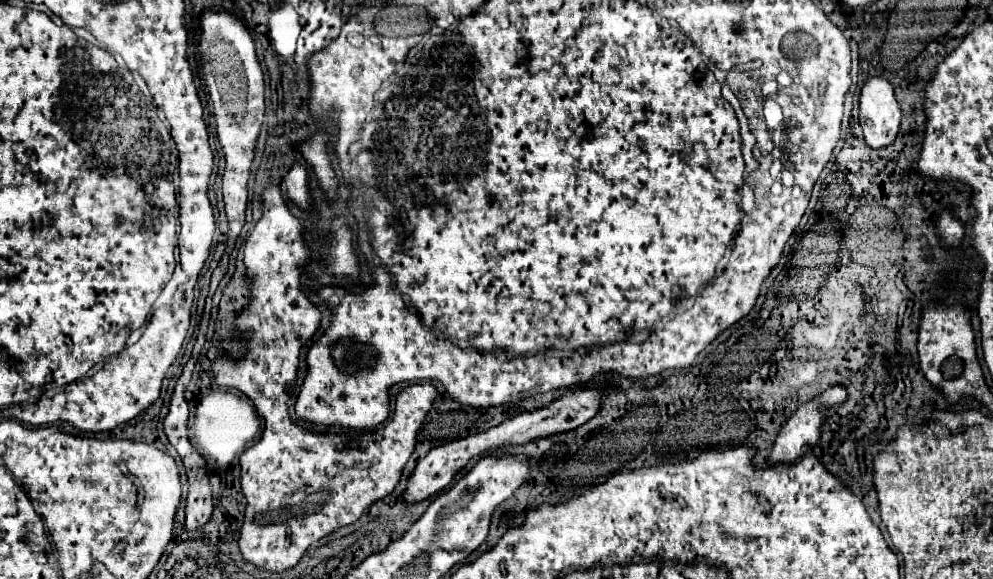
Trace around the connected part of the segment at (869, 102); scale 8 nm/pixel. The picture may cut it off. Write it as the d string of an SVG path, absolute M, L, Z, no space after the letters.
M885 76L865 80L859 96L859 124L871 148L891 144L899 132L901 108L895 100L893 86Z

